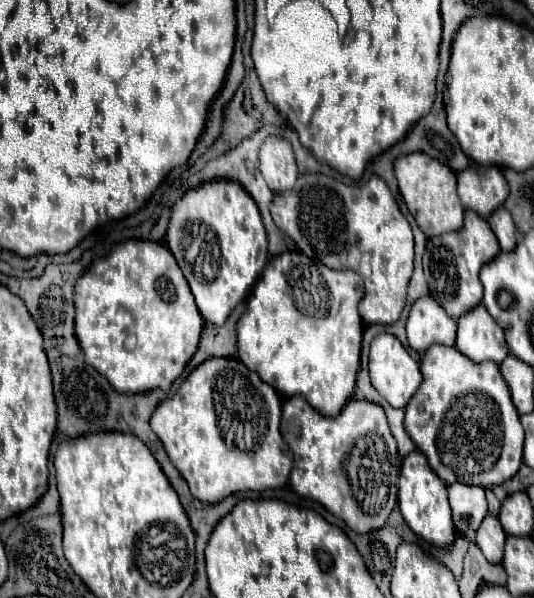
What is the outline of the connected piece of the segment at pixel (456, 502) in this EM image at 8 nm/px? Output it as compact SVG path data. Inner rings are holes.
M453 483L449 485L449 503L453 509L453 523L461 535L479 529L487 515L487 499L483 487Z

